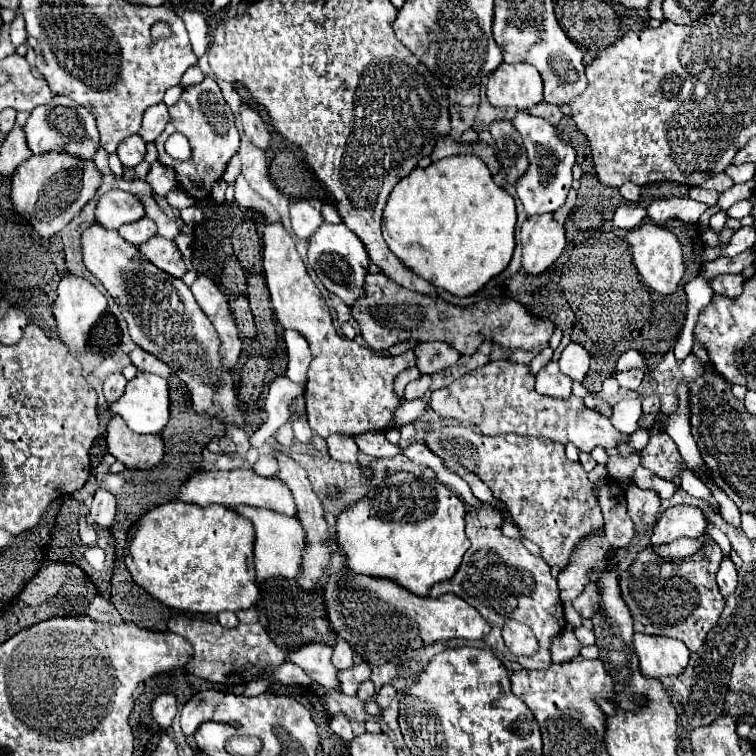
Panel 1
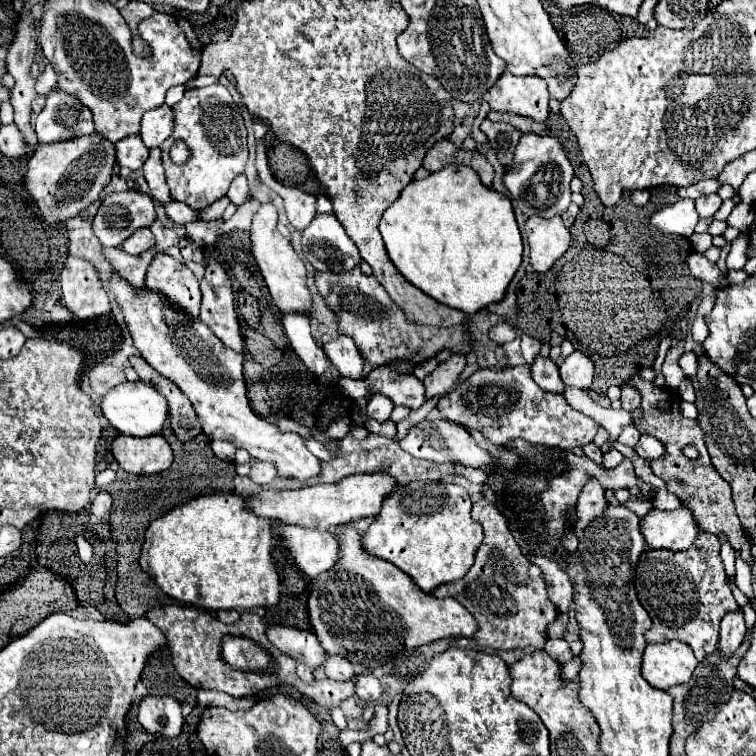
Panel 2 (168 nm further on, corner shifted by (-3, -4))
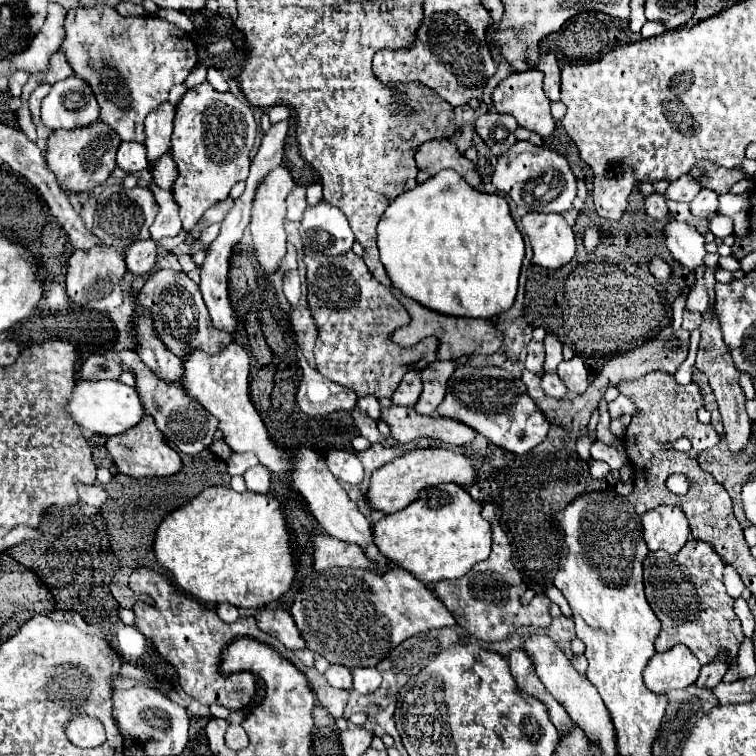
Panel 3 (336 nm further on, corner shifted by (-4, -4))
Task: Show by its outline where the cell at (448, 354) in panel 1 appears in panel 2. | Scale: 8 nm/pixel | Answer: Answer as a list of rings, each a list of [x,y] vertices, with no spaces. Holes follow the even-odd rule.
[[[457,353],[451,355],[451,359],[447,359],[445,363],[439,363],[437,369],[423,379],[425,399],[441,397],[443,393],[447,393],[453,387],[453,383],[457,381],[457,377],[461,375],[463,367],[465,367],[465,357],[457,355]]]

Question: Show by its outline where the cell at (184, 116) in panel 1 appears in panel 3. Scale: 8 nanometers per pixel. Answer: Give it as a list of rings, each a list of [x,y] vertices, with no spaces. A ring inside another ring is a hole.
[[[208,83],[184,93],[176,105],[170,153],[178,167],[172,193],[180,207],[180,219],[186,231],[196,225],[208,207],[226,199],[234,183],[246,181],[254,137],[256,121],[246,101],[240,101],[230,93],[220,93]]]

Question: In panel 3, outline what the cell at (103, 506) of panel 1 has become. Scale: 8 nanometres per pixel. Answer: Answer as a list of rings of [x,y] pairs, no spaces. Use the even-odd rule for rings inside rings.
[[[80,485],[78,493],[80,493],[80,501],[86,505],[92,505],[92,507],[100,507],[107,499],[107,493],[100,485],[98,487],[96,485]]]

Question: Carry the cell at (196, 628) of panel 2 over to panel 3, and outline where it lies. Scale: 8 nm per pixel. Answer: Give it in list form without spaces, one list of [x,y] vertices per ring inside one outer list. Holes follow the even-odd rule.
[[[138,569],[130,575],[130,589],[136,595],[148,595],[152,597],[154,603],[140,603],[140,607],[134,607],[136,613],[136,627],[140,629],[140,633],[144,633],[148,639],[152,639],[154,647],[158,649],[158,653],[170,663],[174,665],[174,669],[178,671],[180,677],[180,687],[186,695],[194,697],[196,701],[200,701],[202,705],[224,705],[228,709],[240,709],[246,707],[254,693],[256,693],[256,679],[252,673],[230,673],[230,675],[222,675],[220,673],[220,655],[226,649],[228,643],[232,643],[236,637],[250,637],[256,639],[260,643],[270,645],[272,649],[276,649],[278,653],[282,653],[288,661],[292,661],[310,681],[318,701],[322,703],[324,709],[328,709],[328,713],[338,719],[344,713],[344,707],[348,703],[348,691],[346,689],[334,689],[332,685],[328,685],[326,677],[322,673],[318,673],[314,667],[304,667],[302,661],[290,651],[286,649],[276,637],[270,637],[268,633],[262,633],[256,625],[254,617],[240,617],[234,623],[224,623],[214,609],[206,609],[200,601],[182,595],[168,577],[154,573],[150,569]]]

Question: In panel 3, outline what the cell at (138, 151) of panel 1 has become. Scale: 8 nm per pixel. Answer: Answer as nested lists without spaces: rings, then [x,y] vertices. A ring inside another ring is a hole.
[[[124,143],[120,145],[118,149],[118,155],[116,155],[116,163],[120,169],[124,169],[126,173],[138,173],[142,169],[148,167],[148,161],[146,161],[146,147],[142,143]]]

